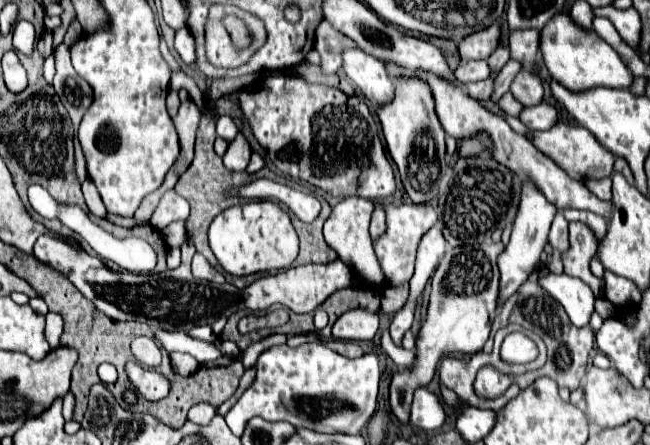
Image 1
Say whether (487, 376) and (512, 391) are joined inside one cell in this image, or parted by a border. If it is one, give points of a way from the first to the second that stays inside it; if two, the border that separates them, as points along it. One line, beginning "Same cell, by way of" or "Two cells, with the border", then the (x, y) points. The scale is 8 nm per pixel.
Two cells, with the border (508, 387), (503, 395), (490, 399), (479, 396), (475, 392), (474, 383), (478, 371), (486, 365), (493, 365), (498, 371), (510, 374)

